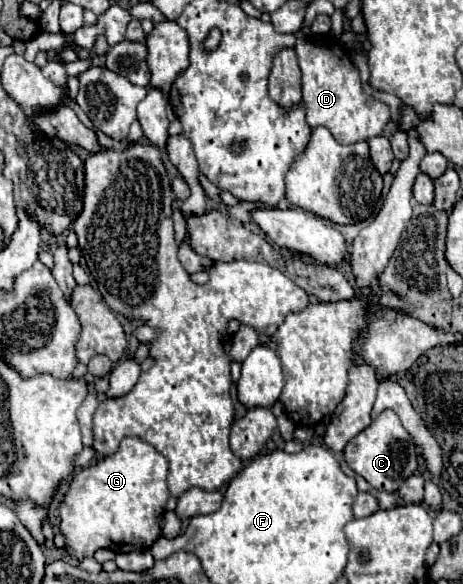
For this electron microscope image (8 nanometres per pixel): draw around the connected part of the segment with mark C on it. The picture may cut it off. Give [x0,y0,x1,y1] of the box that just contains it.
[344,410,418,492]

